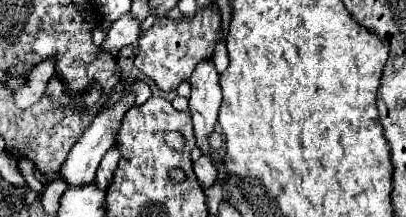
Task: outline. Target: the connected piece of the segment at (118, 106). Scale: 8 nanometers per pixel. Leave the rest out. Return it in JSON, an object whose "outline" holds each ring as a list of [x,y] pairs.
{"outline":[[[126,94],[126,98],[120,98],[120,102],[114,102],[114,106],[106,106],[106,110],[98,112],[98,116],[92,120],[90,128],[80,136],[80,140],[70,150],[68,160],[64,162],[64,166],[60,170],[62,178],[68,180],[68,186],[84,186],[94,180],[102,156],[116,144],[116,134],[122,126],[122,118],[126,116],[126,112],[130,108],[134,108],[134,94]]]}

